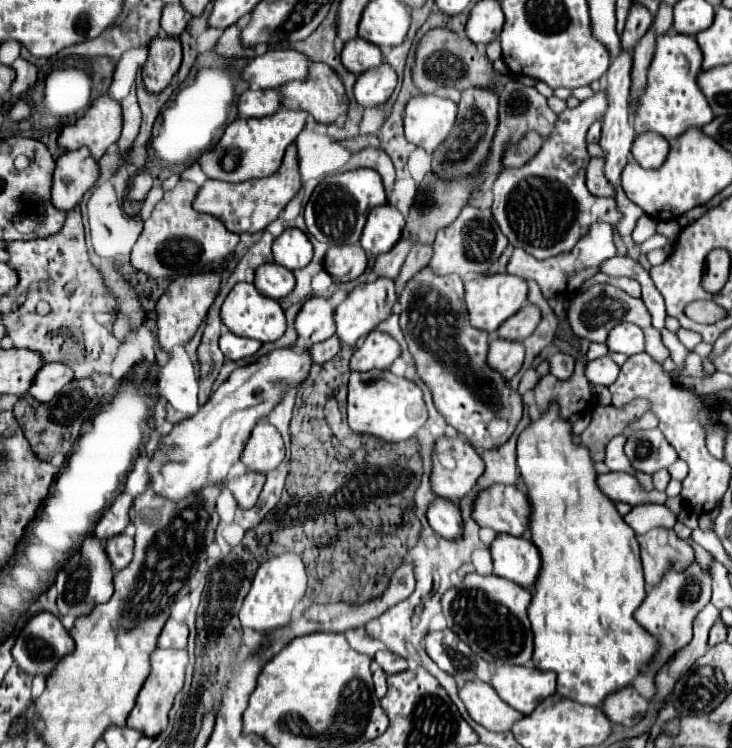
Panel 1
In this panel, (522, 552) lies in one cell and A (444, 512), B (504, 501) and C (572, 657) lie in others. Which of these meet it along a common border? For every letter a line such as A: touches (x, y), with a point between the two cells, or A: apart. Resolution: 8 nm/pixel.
A: apart
B: touches (513, 534)
C: touches (540, 560)

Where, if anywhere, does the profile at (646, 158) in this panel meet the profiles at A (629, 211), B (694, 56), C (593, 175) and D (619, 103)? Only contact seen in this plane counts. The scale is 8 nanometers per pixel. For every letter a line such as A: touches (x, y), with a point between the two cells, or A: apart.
A: apart
B: touches (656, 134)
C: apart
D: touches (631, 146)

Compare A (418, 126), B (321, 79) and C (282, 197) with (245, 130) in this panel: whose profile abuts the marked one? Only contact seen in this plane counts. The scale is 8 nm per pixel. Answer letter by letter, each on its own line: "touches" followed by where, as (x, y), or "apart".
A: apart
B: touches (296, 109)
C: touches (253, 178)

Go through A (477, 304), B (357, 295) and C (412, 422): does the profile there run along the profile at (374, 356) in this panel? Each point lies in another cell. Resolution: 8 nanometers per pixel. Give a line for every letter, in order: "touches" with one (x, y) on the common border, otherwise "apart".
A: apart
B: touches (368, 334)
C: touches (369, 370)

